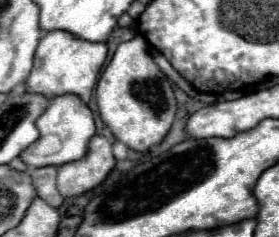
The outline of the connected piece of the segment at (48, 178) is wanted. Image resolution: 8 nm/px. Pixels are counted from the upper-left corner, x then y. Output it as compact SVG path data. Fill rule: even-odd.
M44 166L44 168L30 170L30 178L36 188L36 194L54 208L58 208L64 202L64 198L58 194L58 188L56 188L56 170L58 170L56 166Z

